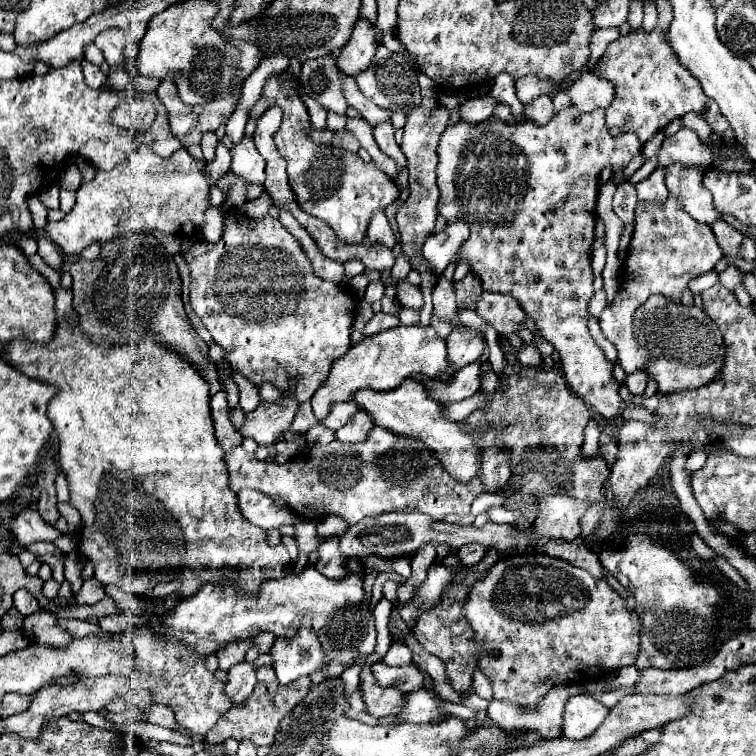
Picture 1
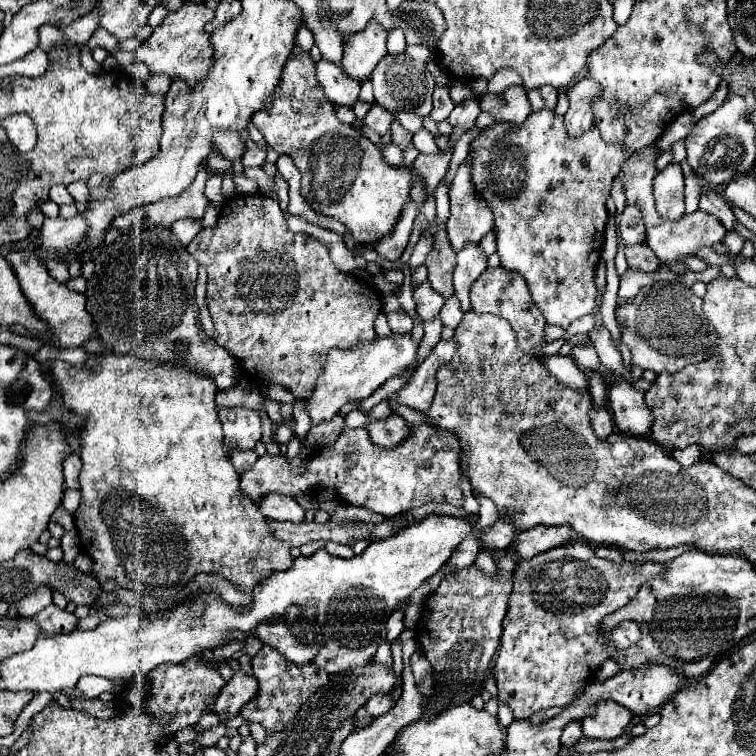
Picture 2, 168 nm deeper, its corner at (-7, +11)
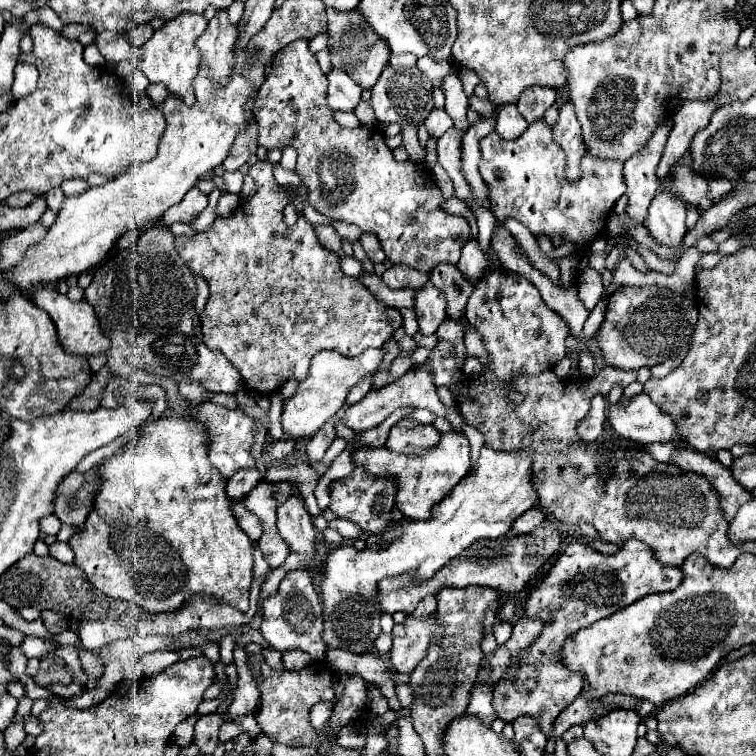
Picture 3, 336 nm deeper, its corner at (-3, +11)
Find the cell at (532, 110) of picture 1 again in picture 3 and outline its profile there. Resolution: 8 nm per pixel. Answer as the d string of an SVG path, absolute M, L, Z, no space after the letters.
M529 87L521 93L517 107L523 111L525 119L529 123L537 121L543 117L545 109L549 109L555 103L555 89L551 87Z

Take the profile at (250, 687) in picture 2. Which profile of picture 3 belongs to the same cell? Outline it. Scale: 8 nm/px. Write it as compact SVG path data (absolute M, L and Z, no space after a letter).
M227 711L227 713L209 713L209 715L203 715L197 719L195 723L195 743L199 745L199 751L203 755L211 755L215 745L217 745L217 733L219 733L219 727L225 723L225 721L233 721L237 719L239 715L247 715L243 711Z

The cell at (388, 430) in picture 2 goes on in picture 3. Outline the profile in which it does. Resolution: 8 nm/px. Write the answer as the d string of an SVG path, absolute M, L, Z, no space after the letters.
M403 419L391 427L385 447L397 453L423 455L437 441L439 431L435 431L433 425L419 425L413 423L411 419Z

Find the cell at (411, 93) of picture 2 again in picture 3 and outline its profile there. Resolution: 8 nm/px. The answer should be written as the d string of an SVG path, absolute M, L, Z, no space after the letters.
M387 65L387 69L381 73L379 81L371 89L371 107L381 123L399 123L399 125L423 123L433 109L431 91L433 91L431 81L417 67Z

